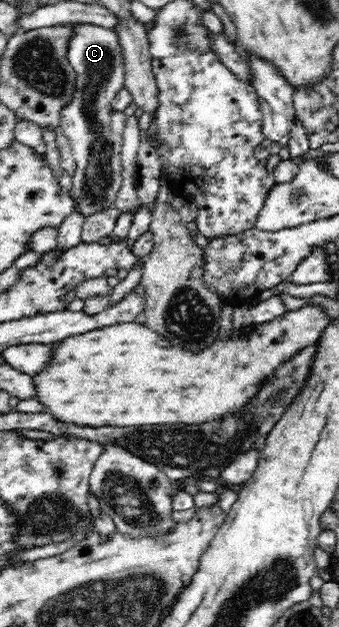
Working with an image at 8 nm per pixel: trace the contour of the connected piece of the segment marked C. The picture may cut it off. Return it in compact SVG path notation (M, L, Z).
M81 24L70 48L70 63L76 69L75 97L63 110L60 129L70 139L74 162L70 196L77 216L86 220L98 213L116 209L116 198L123 185L122 133L125 115L110 109L116 92L123 86L124 67L113 31Z

